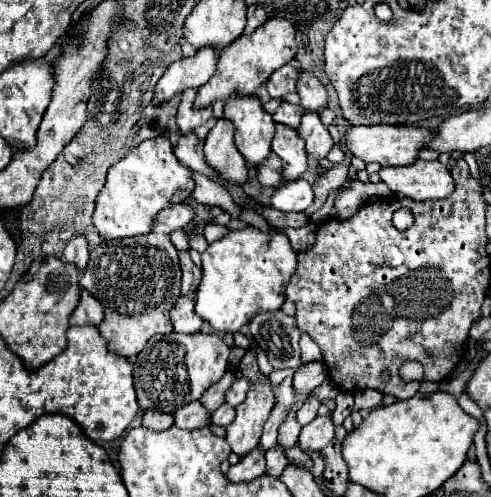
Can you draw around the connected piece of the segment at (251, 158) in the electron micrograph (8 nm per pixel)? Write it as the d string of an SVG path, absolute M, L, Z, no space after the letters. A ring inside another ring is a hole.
M234 96L224 104L224 116L234 124L234 144L248 164L258 166L270 154L274 120L264 112L260 98Z

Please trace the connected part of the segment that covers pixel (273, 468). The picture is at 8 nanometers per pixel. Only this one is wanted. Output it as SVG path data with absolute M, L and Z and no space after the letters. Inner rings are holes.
M274 446L274 448L266 454L266 472L264 472L264 474L278 478L286 466L288 466L288 460L286 460L286 456L282 454L282 446Z

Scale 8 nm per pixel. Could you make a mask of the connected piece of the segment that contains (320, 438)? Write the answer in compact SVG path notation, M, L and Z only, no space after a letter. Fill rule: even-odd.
M316 416L308 426L300 432L300 448L304 452L322 450L334 438L332 416Z

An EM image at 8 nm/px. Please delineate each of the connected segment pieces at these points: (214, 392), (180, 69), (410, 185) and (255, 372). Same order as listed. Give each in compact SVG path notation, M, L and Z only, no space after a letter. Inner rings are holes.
M226 372L220 382L212 384L212 386L202 394L200 402L202 402L202 406L204 406L210 414L212 414L218 406L224 404L224 392L228 390L228 386L230 386L232 382L234 382L234 374L232 374L232 372Z
M212 46L196 50L190 58L180 58L172 62L156 84L154 104L170 100L174 94L182 94L188 88L200 88L210 80L218 64L218 52Z
M418 160L406 168L382 168L378 174L394 194L404 194L412 200L446 198L454 190L450 170L438 160Z
M248 350L246 356L242 358L240 372L242 372L242 376L250 382L250 390L248 390L248 394L246 394L246 400L244 400L240 406L236 406L236 418L234 418L234 422L226 426L226 432L228 432L228 434L226 434L226 442L230 444L232 452L242 458L244 454L248 454L250 450L254 450L254 448L258 446L260 430L262 430L264 422L268 420L268 414L270 414L272 406L274 406L274 394L272 394L272 388L270 388L268 378L260 372L258 362L256 362L256 356L254 356L252 350Z

